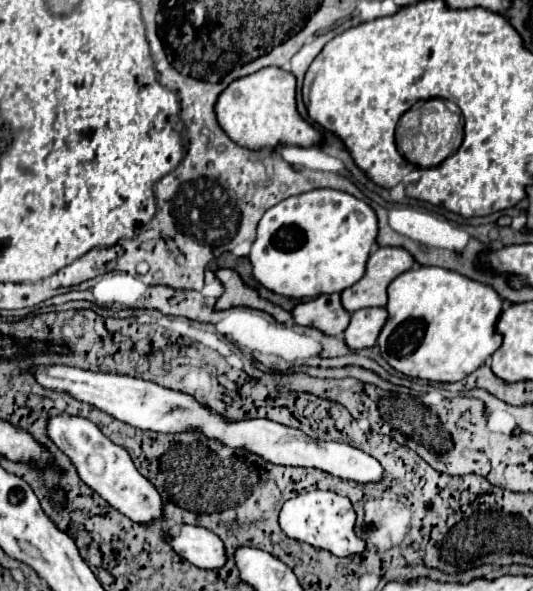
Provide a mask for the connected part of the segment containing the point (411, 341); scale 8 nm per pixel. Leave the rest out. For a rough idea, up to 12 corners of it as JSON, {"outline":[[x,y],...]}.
{"outline":[[442,267],[388,285],[376,345],[452,383],[502,343],[498,293]]}

